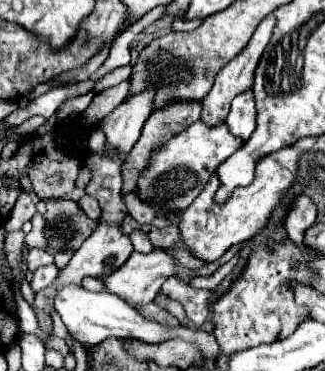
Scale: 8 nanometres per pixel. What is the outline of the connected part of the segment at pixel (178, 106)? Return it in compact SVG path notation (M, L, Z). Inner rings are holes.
M174 100L170 102L168 106L160 108L160 110L154 110L150 114L150 118L146 120L144 128L142 128L142 134L140 134L140 140L134 144L134 148L130 150L130 154L124 158L122 162L122 196L128 194L128 192L136 192L138 190L138 178L140 178L140 172L148 166L150 158L154 156L156 148L158 146L164 146L168 140L172 140L176 134L180 134L182 130L186 130L192 122L200 120L200 112L202 112L202 102L194 102L194 100Z

